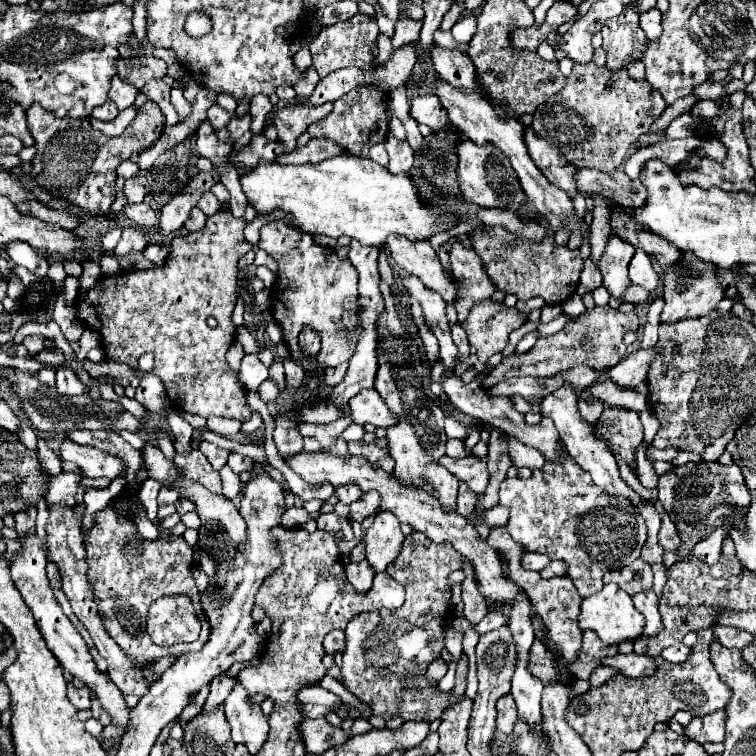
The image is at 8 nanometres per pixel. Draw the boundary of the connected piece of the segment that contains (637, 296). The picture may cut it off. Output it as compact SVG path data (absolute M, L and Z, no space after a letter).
M631 284L629 288L627 288L627 292L621 296L621 298L611 298L609 302L611 302L611 306L619 306L619 302L633 302L633 304L645 304L645 302L649 302L649 292L645 290L645 288L639 288L639 286L635 286L635 284Z

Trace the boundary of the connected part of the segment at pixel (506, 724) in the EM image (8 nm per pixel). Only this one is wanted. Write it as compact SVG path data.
M507 694L497 704L497 730L505 732L505 734L511 734L515 722L517 722L515 702L511 700L511 694Z

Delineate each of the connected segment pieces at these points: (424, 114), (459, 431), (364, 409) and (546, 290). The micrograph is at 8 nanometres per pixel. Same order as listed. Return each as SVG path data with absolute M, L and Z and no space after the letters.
M427 94L427 96L415 98L411 102L411 116L419 124L427 124L433 130L445 128L449 124L447 110L441 106L441 102L439 102L439 98L435 94Z
M447 416L445 418L445 434L447 438L459 438L459 440L465 440L467 438L467 428L453 416Z
M369 388L369 390L361 390L357 396L353 396L349 400L349 408L351 408L351 416L355 424L371 424L371 426L383 426L385 424L395 424L395 416L391 416L389 408L383 404L381 396Z
M541 220L543 226L547 226L547 236L543 242L533 242L533 240L523 240L523 238L513 238L505 228L477 228L471 232L471 240L473 240L473 250L477 252L477 256L481 258L487 276L491 278L491 282L495 284L497 290L505 292L505 294L515 294L519 300L531 300L535 296L545 298L547 304L563 304L577 288L579 282L579 274L583 270L583 260L579 256L579 250L569 250L567 246L557 246L553 242L553 230L547 222Z

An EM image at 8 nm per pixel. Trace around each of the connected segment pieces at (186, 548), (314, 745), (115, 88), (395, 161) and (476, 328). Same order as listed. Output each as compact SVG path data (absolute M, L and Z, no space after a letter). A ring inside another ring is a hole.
M105 508L97 512L95 526L85 538L85 550L87 550L87 562L89 562L89 576L91 584L95 588L95 600L99 604L99 614L103 616L103 622L107 624L107 632L115 638L115 642L135 660L157 660L161 656L180 656L192 650L199 650L207 644L211 636L211 626L207 622L207 616L201 608L201 596L195 586L193 578L193 548L185 542L183 536L173 536L171 532L161 532L157 540L145 540L143 542L143 554L135 560L127 560L121 554L123 540L127 536L135 534L135 526L129 520L123 520L123 516L115 516L111 508ZM173 588L181 588L183 594L191 596L195 610L199 612L199 618L203 620L203 630L199 640L189 644L176 644L171 648L157 648L151 638L145 632L147 622L147 610L151 602L155 602L165 592L173 592Z
M305 718L299 722L297 730L309 754L323 754L327 748L333 748L335 744L343 744L343 740L347 740L347 734L341 728L331 726L325 718Z
M113 76L113 78L111 78L109 100L113 100L119 110L131 106L131 104L135 102L135 96L137 96L137 90L135 90L131 84L123 82L119 76Z
M391 134L387 136L387 140L383 142L385 148L387 148L387 154L389 154L389 172L407 172L411 170L413 166L413 156L415 156L415 150L407 144L407 142L399 142L397 138L393 138Z
M485 300L471 308L463 328L469 336L469 344L477 352L501 352L507 346L507 340L499 340L499 332L509 328L509 334L525 322L525 314L517 308L507 310L501 302Z

